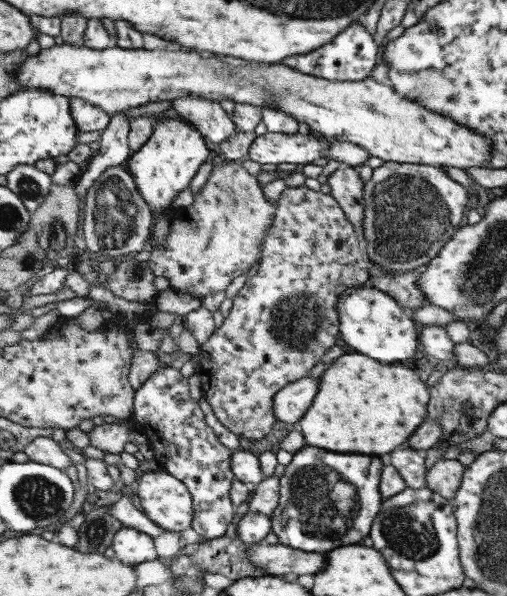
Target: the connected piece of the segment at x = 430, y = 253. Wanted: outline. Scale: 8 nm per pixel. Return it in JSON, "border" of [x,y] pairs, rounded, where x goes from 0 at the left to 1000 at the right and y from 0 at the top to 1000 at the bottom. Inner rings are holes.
{"border":[[[759,272],[736,285],[734,297],[720,307],[722,364],[720,391],[714,396],[716,419],[730,438],[765,455],[807,455],[846,443],[866,428],[872,414],[917,376],[925,320],[882,294],[866,279]]]}

